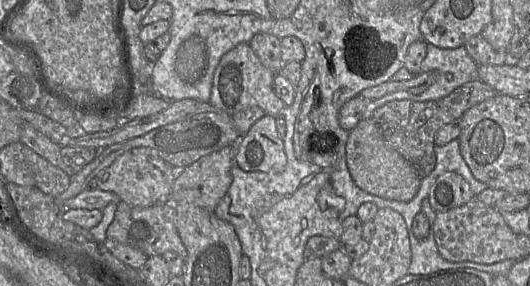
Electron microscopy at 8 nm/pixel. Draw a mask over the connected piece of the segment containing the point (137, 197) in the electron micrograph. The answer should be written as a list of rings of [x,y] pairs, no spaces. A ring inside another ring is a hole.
[[[138,147],[126,151],[108,168],[99,172],[89,183],[88,189],[100,189],[115,193],[120,201],[134,207],[149,207],[171,202],[176,169],[150,147]]]

